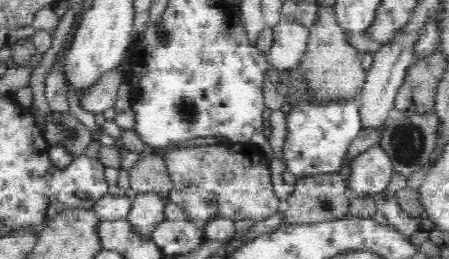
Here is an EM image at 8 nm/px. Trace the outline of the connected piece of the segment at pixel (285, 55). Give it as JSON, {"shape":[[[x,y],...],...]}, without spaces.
{"shape":[[[283,19],[271,29],[274,42],[266,54],[269,63],[279,72],[299,65],[307,50],[310,30],[297,22]]]}

